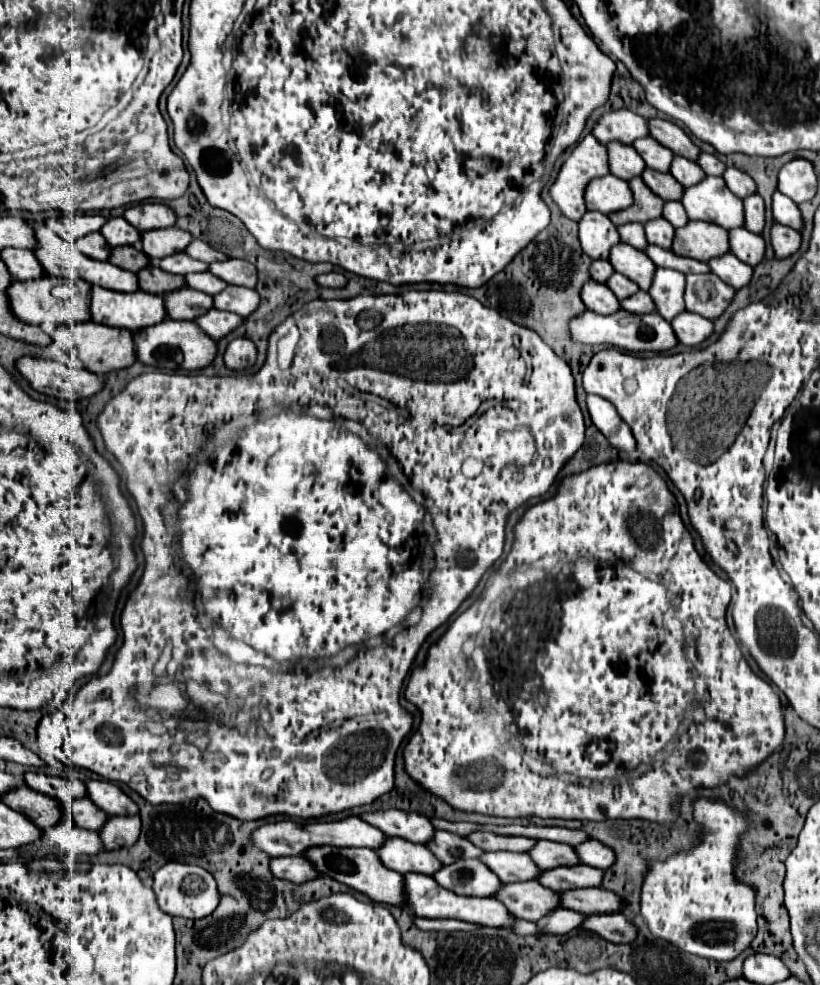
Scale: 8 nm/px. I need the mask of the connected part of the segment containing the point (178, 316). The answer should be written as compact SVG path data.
M192 288L174 290L170 294L164 294L162 298L172 320L194 320L206 314L214 306L214 300L210 294L204 294Z

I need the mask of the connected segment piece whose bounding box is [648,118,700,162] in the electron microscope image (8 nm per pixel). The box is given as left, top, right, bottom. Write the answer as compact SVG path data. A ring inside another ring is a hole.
M660 118L650 120L648 126L650 126L650 136L658 140L662 146L670 148L676 156L684 156L692 162L698 160L700 148L688 138L688 134L680 126L676 126L670 120L660 120Z

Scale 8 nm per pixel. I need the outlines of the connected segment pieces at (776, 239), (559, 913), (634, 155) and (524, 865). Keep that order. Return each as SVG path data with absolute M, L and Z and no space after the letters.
M774 224L770 234L772 234L772 246L776 252L776 258L780 258L780 260L798 252L798 248L802 244L800 232L790 230L788 226L782 226L782 224Z
M562 908L562 910L554 910L554 914L550 914L550 918L542 918L542 922L538 922L538 926L542 926L546 930L546 934L568 934L570 930L576 930L584 924L584 914Z
M610 142L608 156L610 156L610 172L622 180L636 178L646 168L644 160L632 146L622 146L618 142Z
M484 852L480 858L490 866L490 870L504 882L524 882L524 880L536 880L542 870L536 866L536 862L528 854L498 854L498 852Z

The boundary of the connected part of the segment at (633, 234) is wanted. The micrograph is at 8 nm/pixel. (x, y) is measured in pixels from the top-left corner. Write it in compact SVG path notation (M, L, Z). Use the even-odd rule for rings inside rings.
M636 222L624 224L624 226L618 228L618 232L620 232L620 238L622 238L624 244L630 244L630 246L634 246L638 250L646 250L648 240L646 240L642 224L636 224Z

